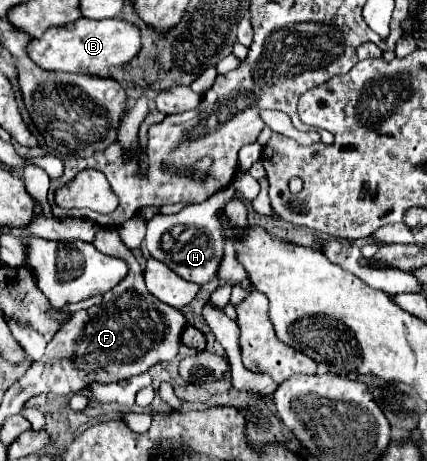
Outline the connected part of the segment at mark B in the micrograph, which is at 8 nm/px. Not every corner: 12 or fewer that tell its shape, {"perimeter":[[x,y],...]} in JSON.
{"perimeter":[[86,17],[28,45],[48,71],[104,75],[138,55],[136,25]]}

